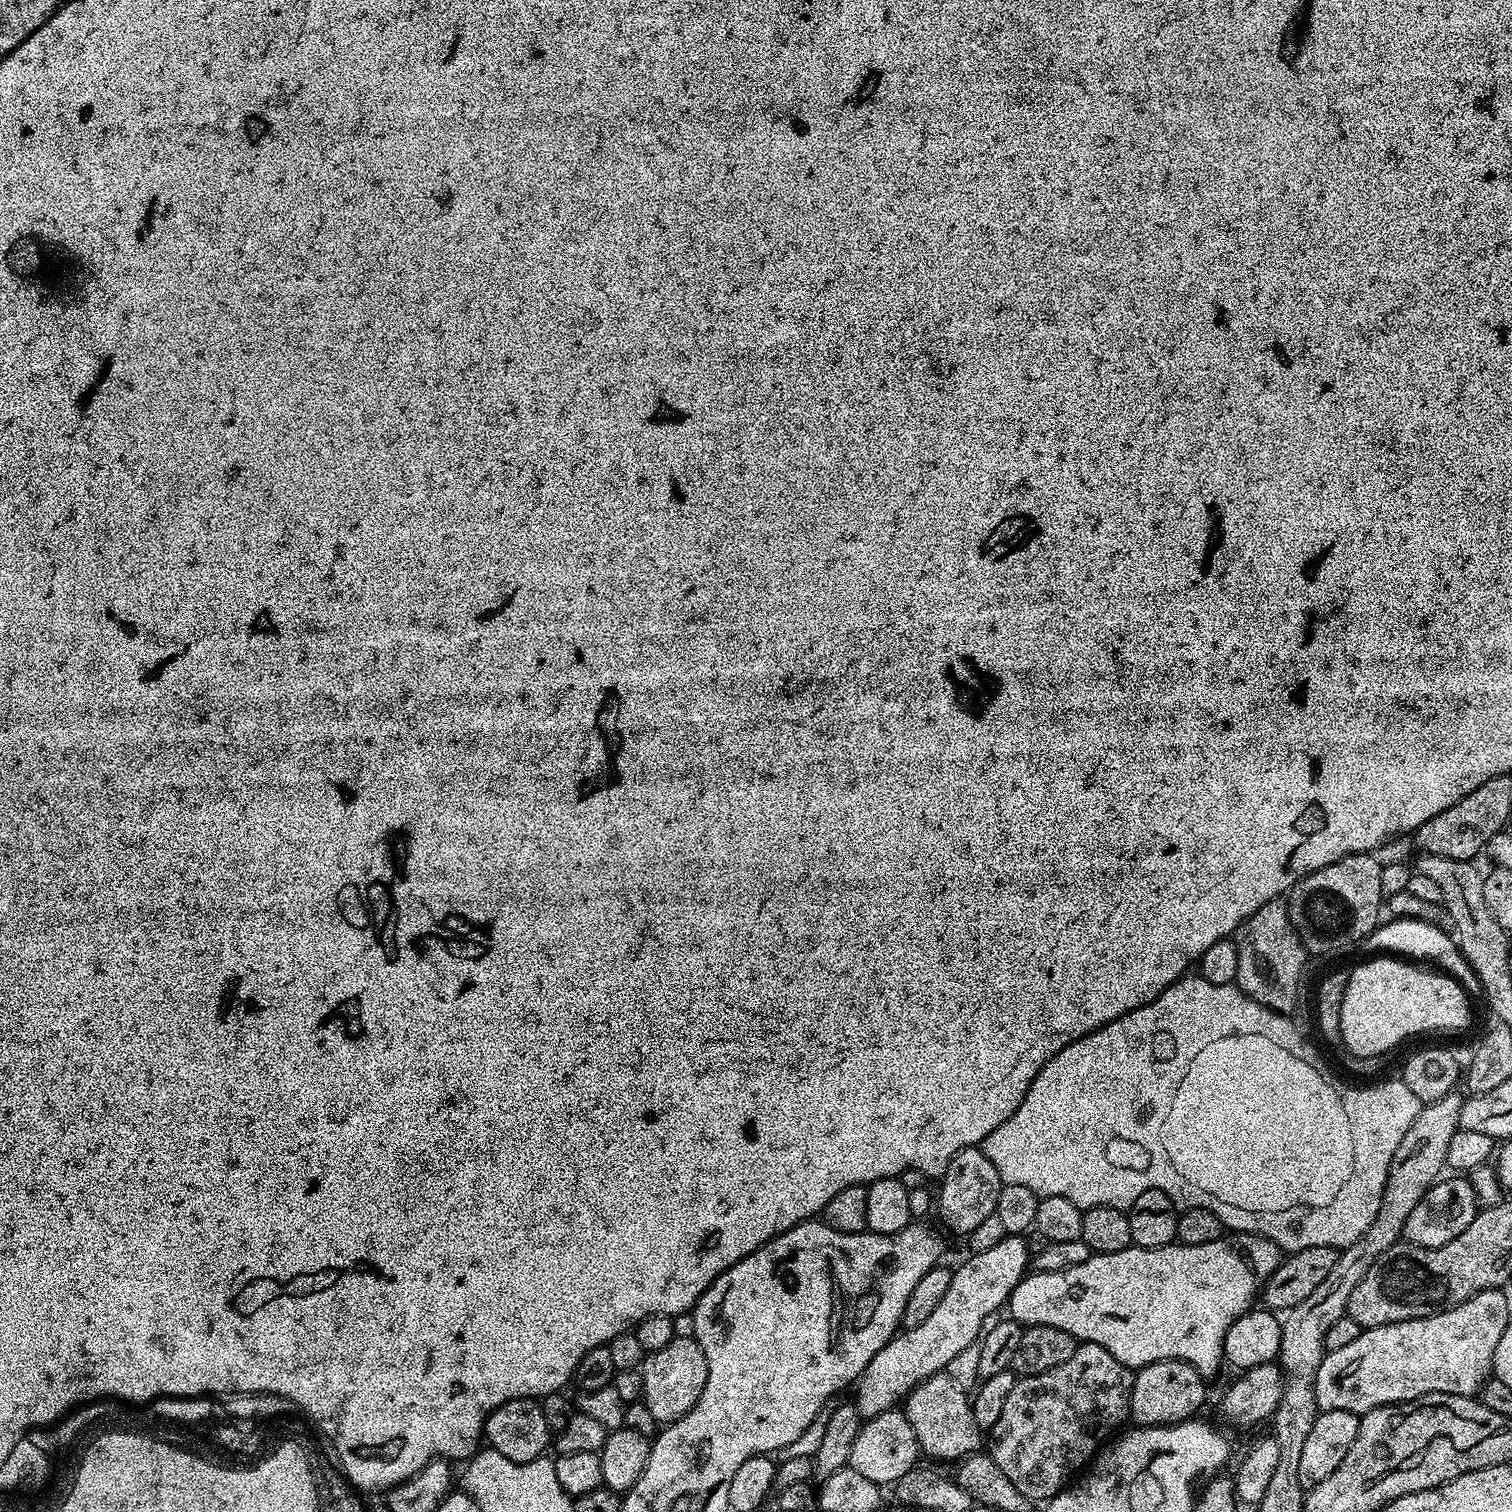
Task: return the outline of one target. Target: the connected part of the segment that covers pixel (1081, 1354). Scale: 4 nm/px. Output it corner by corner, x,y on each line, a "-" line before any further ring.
1080,1342
1076,1345
1074,1355
1067,1362
1062,1362
1062,1366
1054,1366
1054,1370
1046,1370
1042,1374
1019,1377
1014,1390
1010,1390
1006,1398
1002,1418
998,1418
996,1425
990,1429
992,1461
1028,1501
1051,1500
1069,1483
1067,1480
1079,1470
1080,1464
1087,1465
1101,1451
1100,1443
1108,1435
1111,1437
1125,1427
1124,1419
1129,1419
1132,1406
1133,1375
1133,1369
1118,1362
1110,1350
1102,1350
1102,1346
1097,1344

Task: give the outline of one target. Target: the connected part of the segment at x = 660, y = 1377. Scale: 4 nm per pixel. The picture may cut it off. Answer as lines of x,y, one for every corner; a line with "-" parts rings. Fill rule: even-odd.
673,1336
669,1344
662,1346
662,1350
645,1355
639,1371
642,1374
644,1405
646,1410
650,1410
650,1414
654,1414
657,1425
660,1426
681,1420
696,1405
698,1398
702,1398
702,1386
706,1386
708,1377
706,1354
702,1354
702,1346
698,1346
695,1336

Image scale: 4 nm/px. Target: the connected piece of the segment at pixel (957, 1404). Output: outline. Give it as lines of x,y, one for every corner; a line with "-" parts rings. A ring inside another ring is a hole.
947,1371
934,1374
922,1381
908,1399
903,1401
904,1417
914,1426
914,1434
920,1443
921,1453
936,1460
959,1462
965,1456
979,1453
982,1430
974,1422
974,1410
969,1393

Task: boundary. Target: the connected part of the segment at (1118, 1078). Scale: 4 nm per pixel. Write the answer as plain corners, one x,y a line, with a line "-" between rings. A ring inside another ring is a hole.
1185,974
1179,980
1174,981
1169,988
1162,990
1162,994
1158,994
1158,998
1152,1000
1146,1006
1138,1006
1134,1010
1122,1014
1114,1022
1110,1022
1106,1026
1102,1026
1098,1030
1094,1030
1090,1034
1070,1042
1062,1050
1058,1050
1058,1054
1054,1054
1054,1058
1050,1058
1050,1062
1046,1062
1046,1066
1042,1066
1042,1070
1038,1070
1038,1074
1030,1082
1030,1090
1026,1090
1026,1098
1022,1098
1018,1110
1014,1110
1014,1114
1010,1114
1010,1118
1006,1118
1006,1122
1002,1122
1002,1126
998,1126
998,1130
990,1130
990,1134
985,1138
982,1145
982,1151
986,1154
986,1158
990,1158
991,1164
994,1165
994,1170
998,1170
1001,1185
1026,1186
1029,1190
1034,1190
1034,1194
1039,1197
1057,1196
1058,1198
1070,1198
1070,1202
1074,1202
1074,1206
1078,1206
1081,1210
1093,1208
1094,1206
1114,1206
1115,1208
1127,1210
1138,1202
1138,1198
1142,1198
1146,1194
1146,1190
1153,1188
1158,1190
1160,1195
1168,1197
1169,1201
1175,1204
1177,1209
1201,1208
1202,1210
1210,1210
1210,1214
1214,1214
1224,1223
1225,1229
1231,1230
1236,1234
1266,1238
1278,1245
1281,1253
1284,1254
1310,1250
1310,1246
1330,1246
1337,1250
1348,1248
1354,1242
1358,1242
1358,1238
1362,1238
1362,1234
1366,1234
1366,1230
1370,1230
1370,1224
1374,1222
1374,1218
1382,1206
1382,1194
1386,1186
1390,1162
1398,1150
1398,1142
1402,1142
1402,1137
1406,1135
1406,1130
1410,1130
1410,1122
1414,1122
1414,1118
1418,1118
1422,1105
1418,1098
1414,1098
1414,1093
1411,1092
1410,1086
1406,1086
1403,1079
1400,1078
1388,1080
1385,1084
1376,1084
1373,1088
1351,1088
1350,1085
1343,1084
1328,1069
1327,1062
1304,1041
1303,1034
1284,1016
1287,1015
1283,1011
1273,1010
1267,1008
1265,1004
1254,1002
1235,984
1214,986
1214,982
1206,982
1198,974

